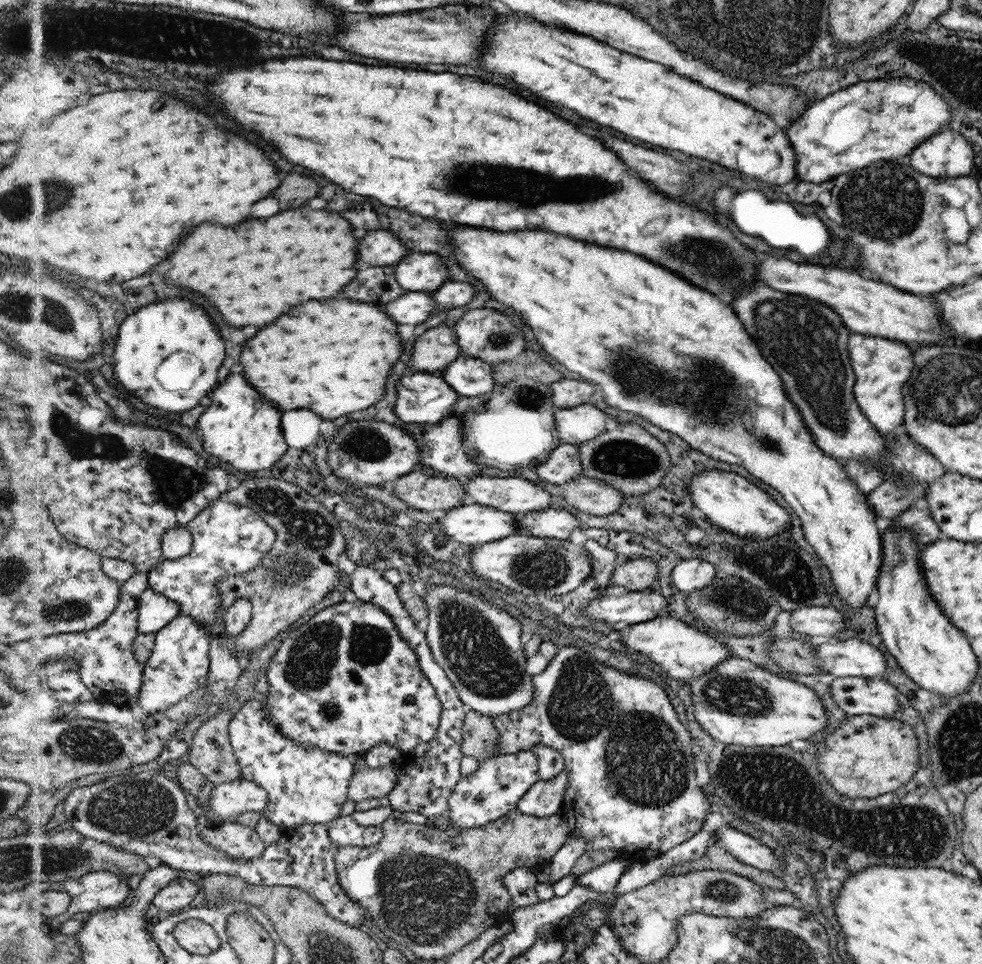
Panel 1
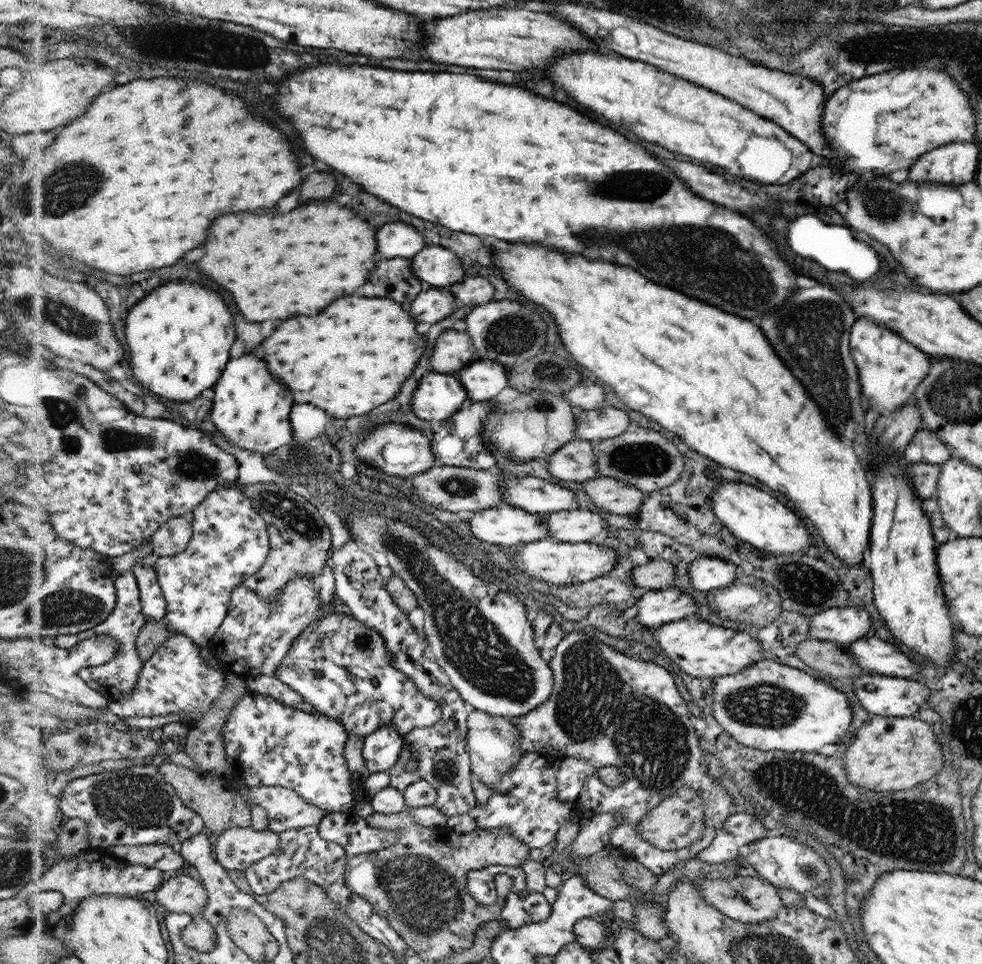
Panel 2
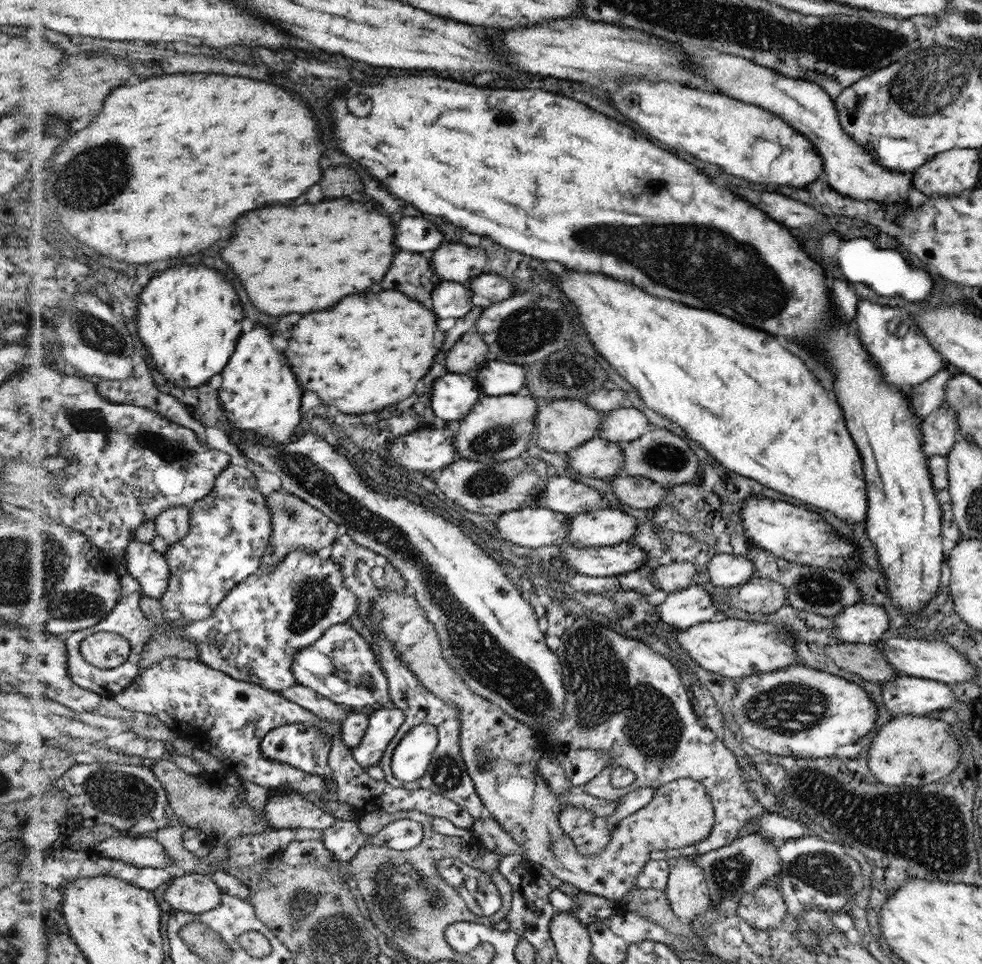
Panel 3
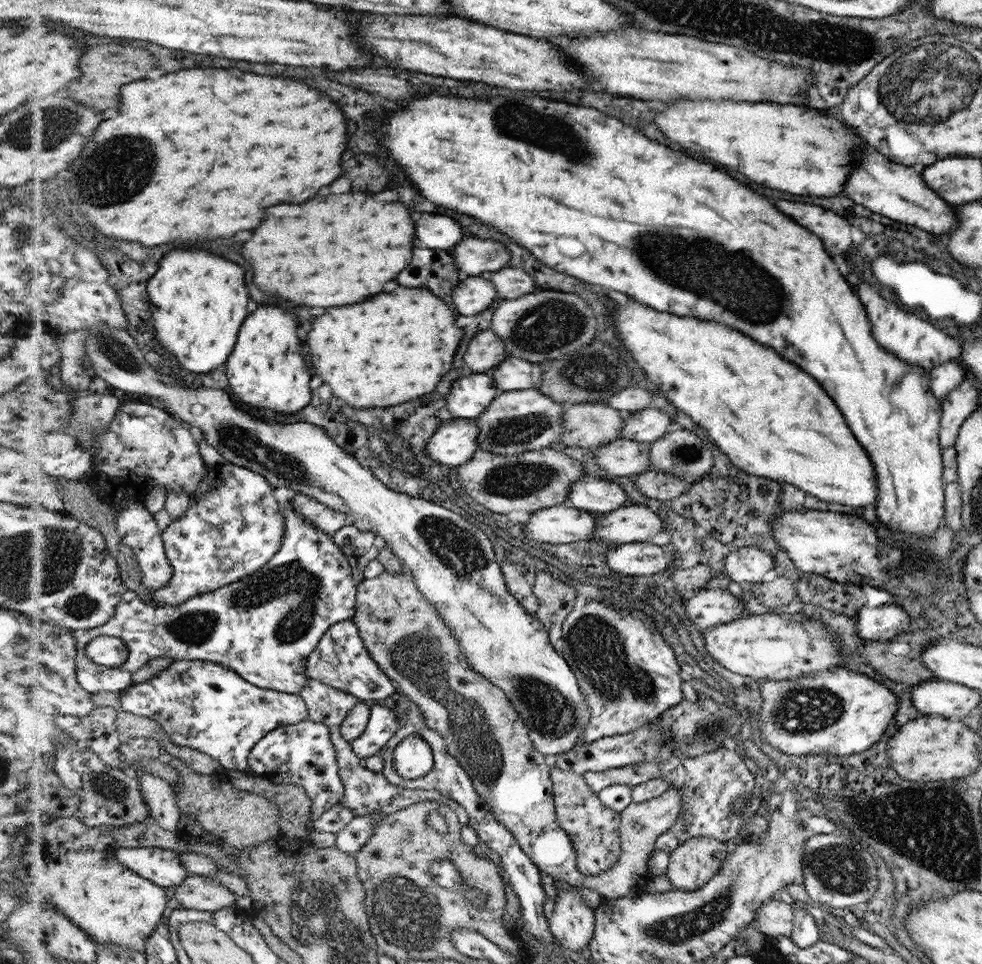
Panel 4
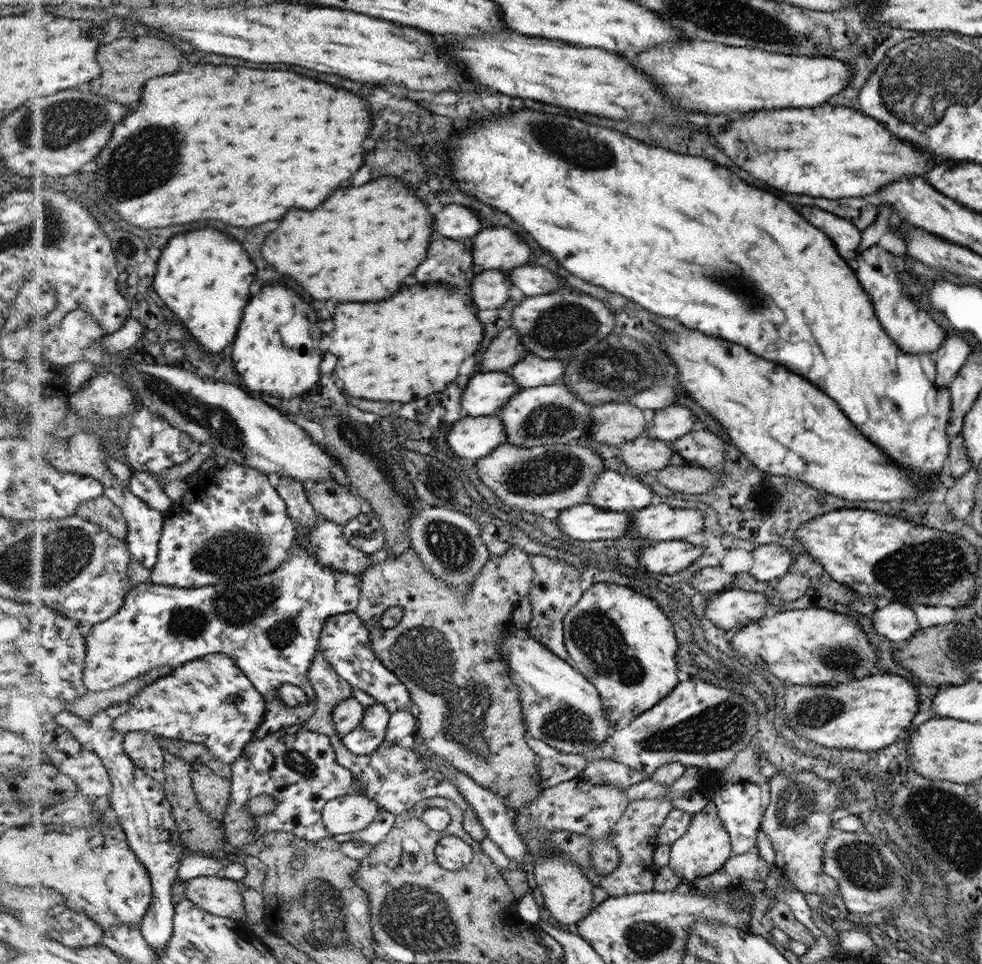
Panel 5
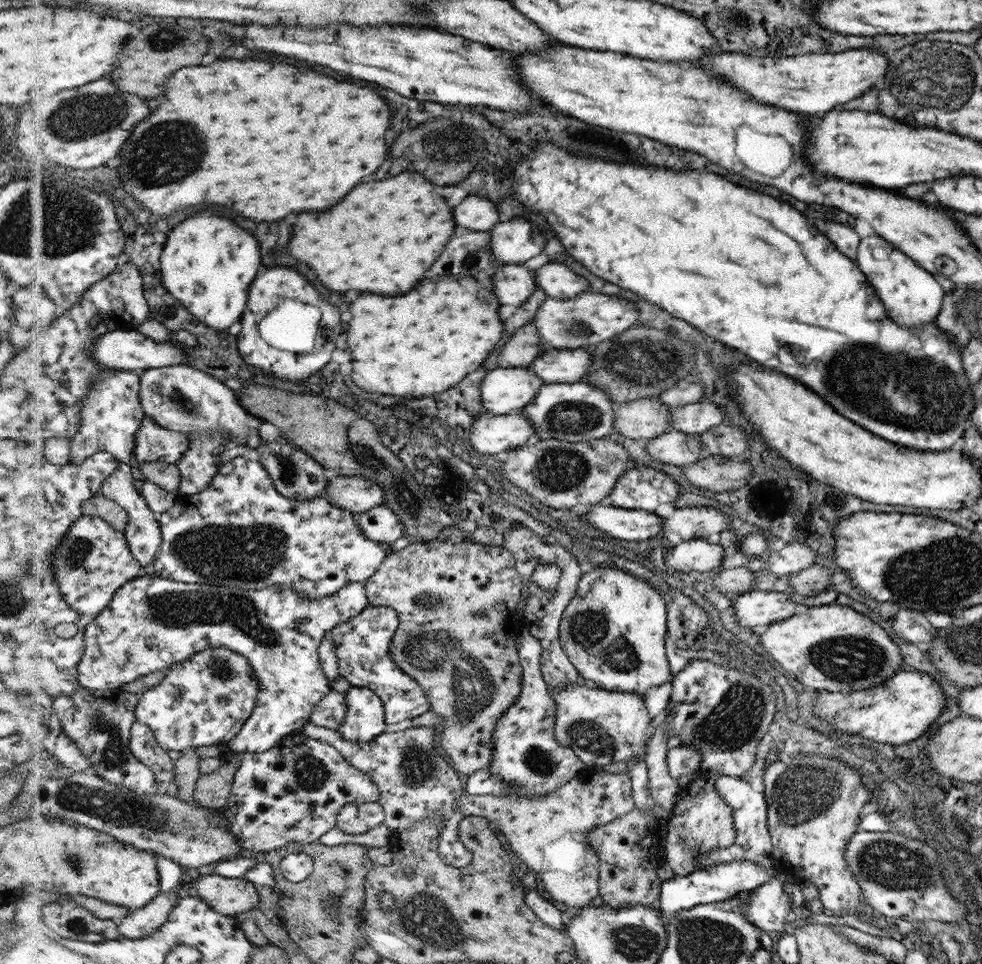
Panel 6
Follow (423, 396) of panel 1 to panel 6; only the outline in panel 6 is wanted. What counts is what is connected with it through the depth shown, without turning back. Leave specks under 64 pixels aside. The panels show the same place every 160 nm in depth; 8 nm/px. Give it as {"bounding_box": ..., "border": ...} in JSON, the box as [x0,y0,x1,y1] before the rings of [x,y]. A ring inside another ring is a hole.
{"bounding_box":[481,366,543,415],"border":[[[499,366],[481,384],[482,411],[492,415],[519,412],[530,405],[543,385],[532,369]]]}

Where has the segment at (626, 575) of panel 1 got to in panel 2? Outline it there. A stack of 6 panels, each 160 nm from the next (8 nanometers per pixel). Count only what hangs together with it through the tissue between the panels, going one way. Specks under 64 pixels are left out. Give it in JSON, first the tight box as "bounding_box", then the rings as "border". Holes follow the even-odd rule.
{"bounding_box":[631,559,675,591],"border":[[[651,559],[644,565],[631,570],[634,587],[646,588],[649,591],[672,588],[675,584],[675,566],[662,559]]]}

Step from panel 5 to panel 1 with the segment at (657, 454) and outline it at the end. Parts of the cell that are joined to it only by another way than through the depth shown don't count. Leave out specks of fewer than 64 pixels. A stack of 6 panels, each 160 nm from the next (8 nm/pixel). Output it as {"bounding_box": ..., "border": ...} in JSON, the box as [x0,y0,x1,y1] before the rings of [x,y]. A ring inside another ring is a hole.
{"bounding_box":[536,443,582,485],"border":[[[560,443],[551,451],[551,456],[536,466],[536,473],[543,481],[554,485],[563,485],[582,476],[578,446]]]}

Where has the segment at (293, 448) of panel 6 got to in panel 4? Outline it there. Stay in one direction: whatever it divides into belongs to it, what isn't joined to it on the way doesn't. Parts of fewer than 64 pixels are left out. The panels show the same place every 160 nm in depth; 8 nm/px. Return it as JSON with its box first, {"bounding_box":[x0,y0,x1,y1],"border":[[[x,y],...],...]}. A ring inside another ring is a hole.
{"bounding_box":[78,500,358,695],"border":[[[286,500],[286,506],[284,508],[284,517],[286,517],[287,525],[286,530],[284,530],[283,544],[280,552],[262,570],[247,576],[244,580],[239,580],[230,586],[219,588],[215,593],[206,594],[206,596],[186,602],[184,606],[166,606],[164,603],[157,601],[148,604],[148,602],[143,602],[142,596],[136,590],[128,590],[128,593],[124,595],[123,602],[118,606],[116,616],[112,618],[111,621],[108,621],[104,626],[86,630],[80,637],[78,643],[78,676],[81,685],[92,693],[103,692],[107,694],[110,692],[124,692],[134,686],[135,674],[139,670],[142,670],[151,660],[160,658],[161,656],[169,656],[176,661],[212,661],[222,663],[227,667],[237,670],[245,679],[248,679],[251,683],[255,683],[256,686],[298,695],[309,680],[306,673],[307,658],[318,648],[319,641],[322,640],[324,634],[337,622],[346,621],[355,616],[358,610],[358,586],[355,583],[355,572],[351,568],[350,560],[347,558],[347,555],[343,553],[341,547],[336,546],[334,541],[328,538],[328,534],[322,534],[322,530],[314,528],[312,522],[306,522],[306,520],[300,516],[300,513],[297,513],[293,509],[293,504],[288,502],[288,500]],[[100,636],[118,636],[127,642],[130,649],[130,656],[126,664],[111,668],[109,666],[96,664],[96,662],[91,660],[88,656],[87,648],[96,637]]]}

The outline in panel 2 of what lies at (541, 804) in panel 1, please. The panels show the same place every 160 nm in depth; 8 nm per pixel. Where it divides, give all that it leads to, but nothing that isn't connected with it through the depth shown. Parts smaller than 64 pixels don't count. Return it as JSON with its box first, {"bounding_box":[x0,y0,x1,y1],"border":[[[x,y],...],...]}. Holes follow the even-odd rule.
{"bounding_box":[557,757,596,801],"border":[[[566,757],[558,768],[557,795],[559,801],[574,801],[582,792],[588,777],[596,772],[590,761]]]}

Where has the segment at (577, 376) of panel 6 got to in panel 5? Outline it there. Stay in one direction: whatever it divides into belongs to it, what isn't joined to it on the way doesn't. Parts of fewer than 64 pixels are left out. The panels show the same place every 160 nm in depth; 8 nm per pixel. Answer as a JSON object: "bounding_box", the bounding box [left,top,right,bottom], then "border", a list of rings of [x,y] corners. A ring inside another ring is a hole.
{"bounding_box":[508,354,567,388],"border":[[[526,354],[508,372],[519,383],[520,388],[534,388],[542,385],[553,385],[567,372],[566,360],[543,359],[536,355]]]}

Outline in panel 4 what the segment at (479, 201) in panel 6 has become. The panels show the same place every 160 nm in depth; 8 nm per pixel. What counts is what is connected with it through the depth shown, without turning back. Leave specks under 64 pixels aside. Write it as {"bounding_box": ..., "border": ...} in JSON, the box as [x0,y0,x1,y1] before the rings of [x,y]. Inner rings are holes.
{"bounding_box":[416,214,462,250],"border":[[[422,214],[422,218],[416,220],[416,240],[420,246],[452,250],[462,239],[462,225],[448,216]]]}

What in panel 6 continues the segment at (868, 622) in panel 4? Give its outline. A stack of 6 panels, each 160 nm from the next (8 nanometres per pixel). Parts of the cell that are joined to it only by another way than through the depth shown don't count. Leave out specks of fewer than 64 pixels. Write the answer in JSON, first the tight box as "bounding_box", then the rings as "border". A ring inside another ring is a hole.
{"bounding_box":[894,608,938,644],"border":[[[915,608],[900,610],[894,618],[894,637],[912,644],[932,642],[938,628],[934,628],[925,614],[916,612]]]}

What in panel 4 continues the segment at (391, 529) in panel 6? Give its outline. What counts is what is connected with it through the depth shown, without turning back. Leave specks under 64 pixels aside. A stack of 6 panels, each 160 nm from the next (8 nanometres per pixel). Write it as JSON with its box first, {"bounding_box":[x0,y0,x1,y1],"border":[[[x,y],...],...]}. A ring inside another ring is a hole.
{"bounding_box":[331,523,380,586],"border":[[[350,523],[336,532],[331,539],[336,546],[341,547],[350,560],[351,568],[355,572],[355,583],[358,586],[365,579],[362,569],[379,555],[380,541],[374,536],[374,532],[360,532]]]}

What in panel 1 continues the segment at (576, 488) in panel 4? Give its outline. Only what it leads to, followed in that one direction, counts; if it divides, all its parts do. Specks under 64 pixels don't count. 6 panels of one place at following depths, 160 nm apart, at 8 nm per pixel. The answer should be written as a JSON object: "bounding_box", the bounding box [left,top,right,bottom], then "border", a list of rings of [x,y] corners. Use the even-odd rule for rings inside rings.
{"bounding_box":[465,475,550,514],"border":[[[475,475],[465,480],[469,502],[519,514],[550,508],[550,494],[534,482],[519,478],[490,478]]]}

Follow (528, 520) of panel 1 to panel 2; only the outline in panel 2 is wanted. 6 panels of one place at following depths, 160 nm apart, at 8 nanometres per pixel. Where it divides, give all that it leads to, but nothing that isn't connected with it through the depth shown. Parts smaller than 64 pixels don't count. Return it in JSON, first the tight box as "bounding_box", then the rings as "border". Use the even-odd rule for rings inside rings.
{"bounding_box":[544,508,610,542],"border":[[[580,508],[552,512],[544,518],[550,538],[560,542],[589,542],[596,536],[609,534],[610,527],[599,514]]]}

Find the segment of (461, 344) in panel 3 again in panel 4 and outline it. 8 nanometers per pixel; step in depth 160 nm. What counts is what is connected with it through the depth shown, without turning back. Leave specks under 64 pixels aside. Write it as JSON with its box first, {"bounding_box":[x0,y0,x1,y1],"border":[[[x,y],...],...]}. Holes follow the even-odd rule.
{"bounding_box":[465,330,508,373],"border":[[[492,330],[480,331],[466,350],[465,368],[472,368],[472,373],[490,372],[508,356],[502,339]]]}

